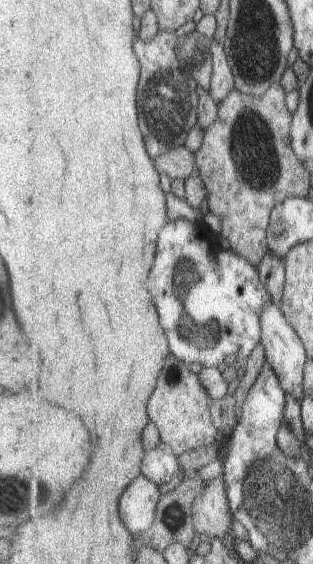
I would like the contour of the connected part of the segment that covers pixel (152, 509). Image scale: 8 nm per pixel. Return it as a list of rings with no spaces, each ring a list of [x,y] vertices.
[[[143,475],[123,496],[121,512],[129,530],[135,535],[155,526],[160,502],[164,497],[161,485]]]

